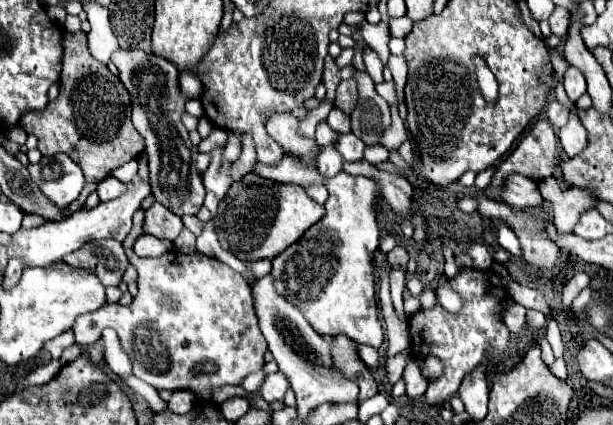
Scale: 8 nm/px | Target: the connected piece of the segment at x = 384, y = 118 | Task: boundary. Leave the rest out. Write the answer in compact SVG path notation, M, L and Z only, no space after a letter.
M355 69L353 79L357 81L359 101L351 113L351 133L357 135L365 145L377 145L383 129L391 125L389 105L377 95L375 83L365 71Z

